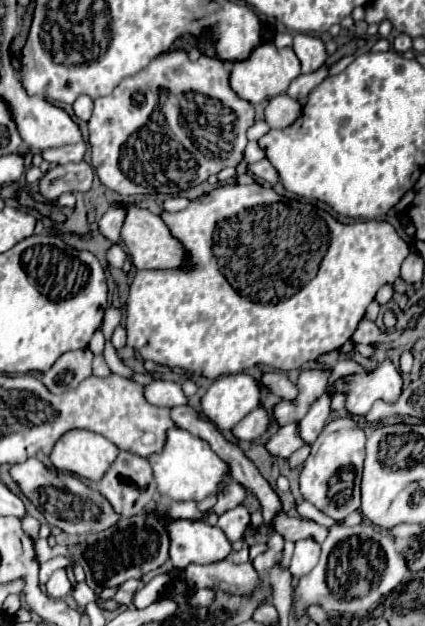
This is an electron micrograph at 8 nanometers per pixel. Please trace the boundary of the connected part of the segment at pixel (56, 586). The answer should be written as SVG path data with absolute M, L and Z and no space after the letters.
M65 570L53 572L53 576L49 578L49 582L47 582L45 586L47 586L47 592L49 592L51 598L63 598L63 596L67 596L69 590L71 590L71 582L69 582Z

